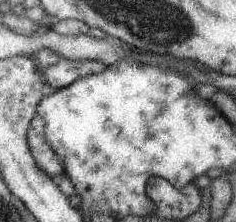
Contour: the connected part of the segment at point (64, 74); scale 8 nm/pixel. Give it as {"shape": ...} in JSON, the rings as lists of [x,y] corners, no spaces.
{"shape":[[[62,58],[58,63],[45,67],[43,70],[40,69],[40,73],[42,72],[46,83],[59,90],[78,78],[103,72],[106,68],[107,65],[104,62],[96,60],[72,61]]]}

